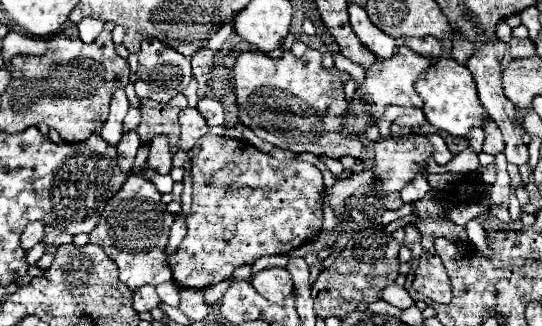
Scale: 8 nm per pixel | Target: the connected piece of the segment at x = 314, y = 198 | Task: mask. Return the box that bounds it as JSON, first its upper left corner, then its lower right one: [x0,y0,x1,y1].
[170,135,324,289]

